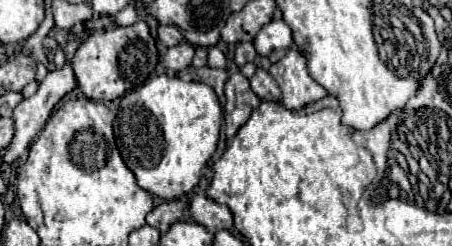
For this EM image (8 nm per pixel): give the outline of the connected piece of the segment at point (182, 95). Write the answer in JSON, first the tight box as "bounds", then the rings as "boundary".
{"bounds":[114,75,222,200],"boundary":[[[155,75],[126,94],[114,120],[114,136],[138,186],[164,200],[192,192],[200,180],[200,170],[216,150],[222,124],[220,112],[220,102],[210,86],[184,82],[178,76]]]}

